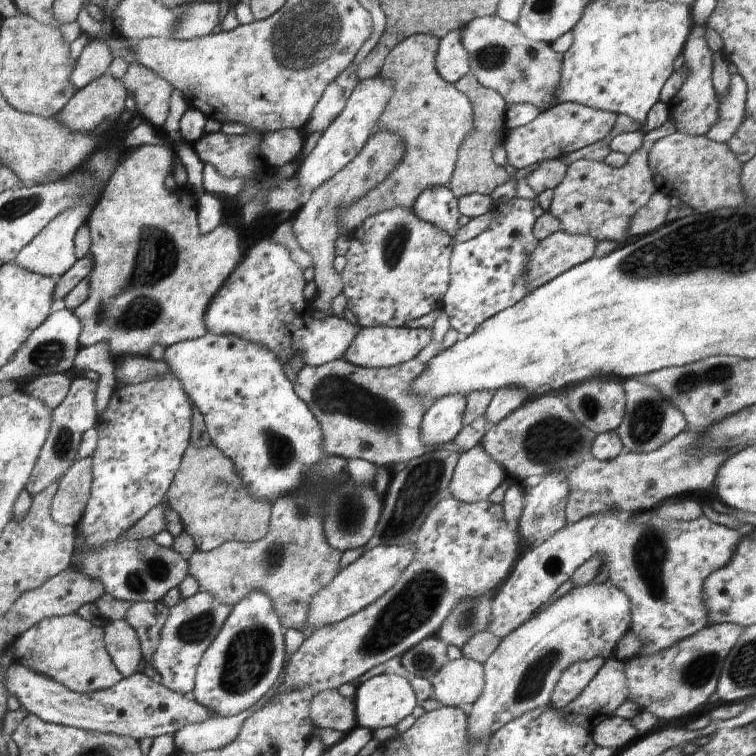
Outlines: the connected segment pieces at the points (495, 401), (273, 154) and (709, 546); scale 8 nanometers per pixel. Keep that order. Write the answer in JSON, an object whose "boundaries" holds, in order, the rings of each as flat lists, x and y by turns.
{"boundaries":[[[511,386,500,388,493,392,493,397,483,417,487,419,488,426,502,422,510,412,524,404,529,398,523,388]],[[296,129,260,133,260,152,269,170,296,162,302,154,304,142]],[[653,511,623,517,618,512,612,512,612,514,586,516,574,524,568,522,554,536,539,545,534,545,532,550,516,562,516,567,511,570,510,576,494,591,492,611,495,618,489,631,498,638,510,636,520,625,535,616,536,609,546,604,579,566,590,561,596,554,600,554,604,564,608,563,610,568,609,580,620,586,620,590,628,590,631,610,636,610,636,626,631,628,631,632,644,639,640,656,650,656,658,651,668,650,676,642,698,633,709,624,709,610,705,605,704,597,704,580,712,572,730,564,734,558,732,554,735,554,739,548,738,540,742,540,743,535,738,532,738,529,732,530,716,524,704,515,696,520,684,522,656,518,652,513]]]}

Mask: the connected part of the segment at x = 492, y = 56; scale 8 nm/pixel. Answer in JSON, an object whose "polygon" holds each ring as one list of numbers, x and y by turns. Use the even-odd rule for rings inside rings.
{"polygon":[[496,15,476,17,460,30,460,42,470,55,471,73,476,80,489,89,499,91,507,104,528,103,547,109,559,103,556,92,560,88,564,56,563,53,555,52,552,45,529,39,515,23,506,22]]}

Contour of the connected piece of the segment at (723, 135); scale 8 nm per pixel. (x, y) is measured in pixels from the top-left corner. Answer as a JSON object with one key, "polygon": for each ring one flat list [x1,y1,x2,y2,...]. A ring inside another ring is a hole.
{"polygon":[[730,74,730,88,724,96,718,96,719,121,704,134,712,142,724,143,730,141,747,120,747,81,741,74]]}

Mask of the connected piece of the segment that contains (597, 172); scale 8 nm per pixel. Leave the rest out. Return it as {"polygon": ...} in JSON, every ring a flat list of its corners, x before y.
{"polygon":[[672,116,650,132,644,133,642,146,630,156,626,165,612,167,605,161,594,162,580,159,570,164,562,184,555,188,548,212,558,218,566,234,585,234,597,241,612,241,622,245,629,237,631,221,636,213,648,205,651,197,658,192,650,166,650,150,659,139,674,134,676,128]]}

